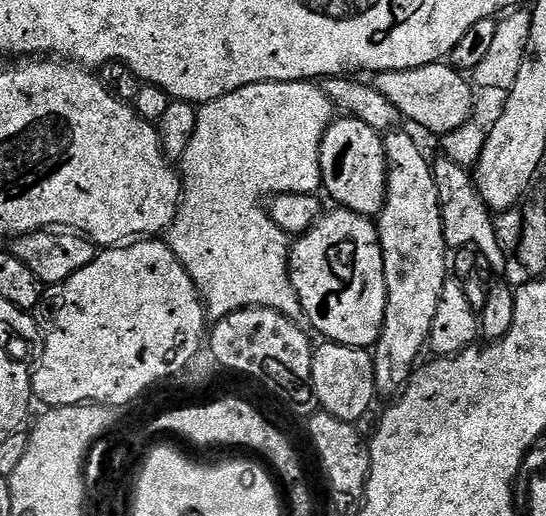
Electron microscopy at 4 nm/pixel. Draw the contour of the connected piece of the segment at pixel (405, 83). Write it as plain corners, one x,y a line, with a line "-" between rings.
439,62
408,70
380,72
373,77
372,83
380,90
380,94
384,94
396,106
401,117
406,119
407,116
426,132
435,132
435,137
441,138
471,123
475,89
471,81
449,63

